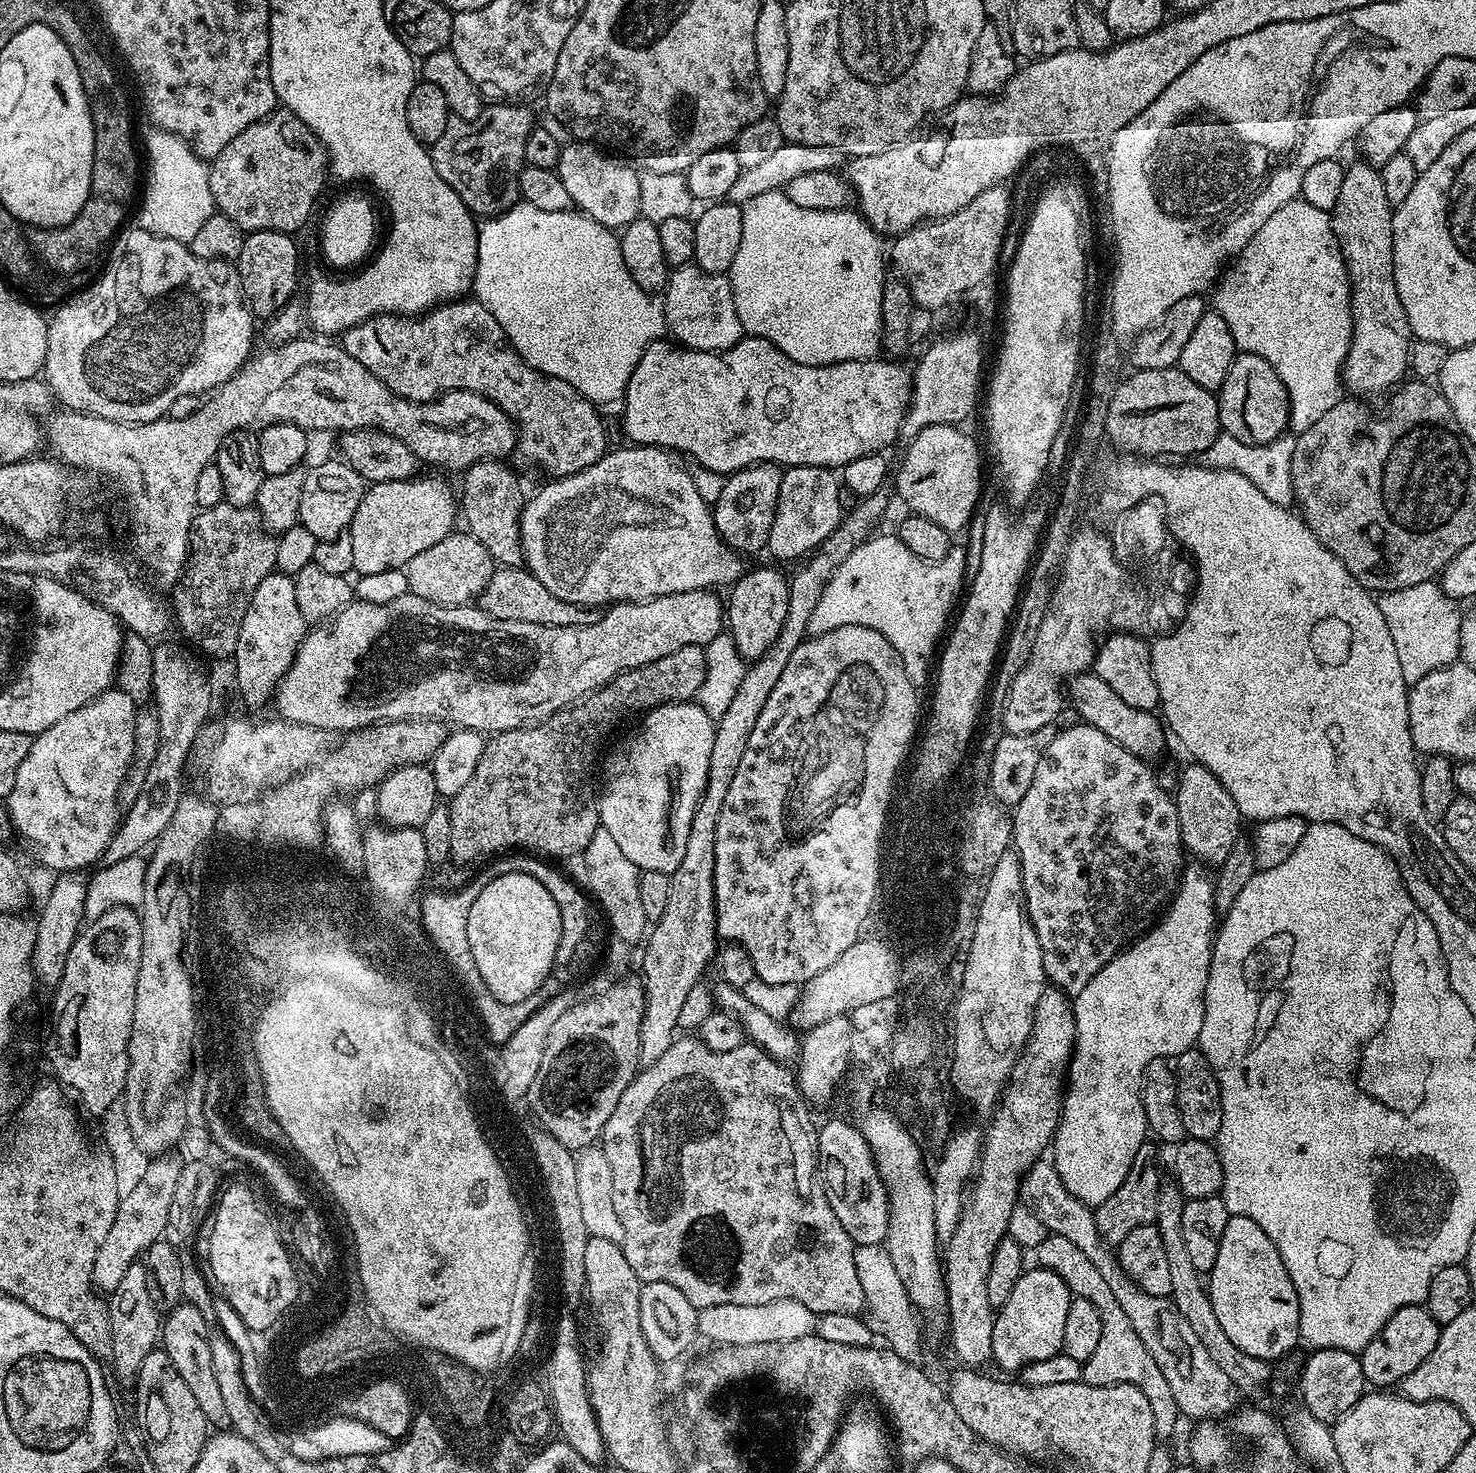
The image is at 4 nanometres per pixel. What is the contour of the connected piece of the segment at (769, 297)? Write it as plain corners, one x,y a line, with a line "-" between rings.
783,191
767,192
766,194
758,194
758,198
754,198
750,203
743,205
744,217
742,218
742,242
738,246
738,254
734,254
734,262
730,271
727,273
728,280
732,284
732,293
734,294
734,310
738,310
738,318
742,322
745,333
750,336
757,336
763,340
768,340
774,346
778,346
778,350
782,350
794,362
799,364
809,364
810,366
818,366
819,364
841,364
842,362
850,362
851,360
870,360
873,359
881,351
882,333
886,328
884,319
884,299
882,298
882,290
886,279
886,271
884,272
884,260
886,264
886,248
882,243
881,237
868,224
868,221
860,215
856,210
806,210
802,206
798,206
795,202
790,202
790,198
785,196

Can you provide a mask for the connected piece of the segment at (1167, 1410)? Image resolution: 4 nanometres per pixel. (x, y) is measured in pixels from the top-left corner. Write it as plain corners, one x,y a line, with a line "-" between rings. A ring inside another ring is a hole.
1049,1234
1045,1240
1038,1242
1034,1256
1039,1267
1050,1268
1060,1275
1073,1296
1081,1296
1094,1302
1098,1315
1102,1318
1102,1338
1094,1349
1094,1354
1090,1354
1090,1358
1082,1364
1083,1383
1098,1386
1129,1384
1142,1390
1142,1394
1146,1394
1150,1402
1150,1410
1154,1410
1154,1430
1157,1437
1164,1438
1170,1435
1175,1430
1176,1423
1182,1420
1178,1402
1174,1402
1174,1394
1166,1382
1166,1377
1162,1375
1162,1370
1158,1370
1158,1362
1154,1362
1154,1358
1150,1358
1150,1350
1142,1346
1142,1338
1138,1338
1134,1326
1130,1326
1126,1310
1118,1306
1114,1290
1110,1290
1108,1283
1102,1279
1102,1273
1095,1268
1094,1262
1090,1262
1090,1258
1086,1258
1086,1254
1082,1254
1082,1250
1078,1250
1078,1246
1070,1242
1070,1238
1062,1238
1055,1234

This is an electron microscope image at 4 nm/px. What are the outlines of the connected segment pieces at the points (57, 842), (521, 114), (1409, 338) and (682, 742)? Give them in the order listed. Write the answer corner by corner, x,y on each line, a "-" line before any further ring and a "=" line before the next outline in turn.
109,690
100,696
93,698
86,706
74,710
74,714
68,714
54,726
50,726
46,731
39,733
33,739
30,746
30,754
26,754
26,762
18,766
18,778
14,778
14,790
6,798
6,807
8,810
8,819
11,827
17,828
22,835
28,839
30,847
36,851
36,856
48,868
53,868
53,873
70,872
76,869
88,870
91,864
95,865
100,859
103,851
106,850
107,844
111,841
112,836
116,834
117,827
122,820
122,812
116,809
116,795
121,794
122,785
128,779
128,770
134,763
136,747
134,746
134,728
136,726
136,713
138,711
137,701
130,698
130,694
119,690
=
492,102
473,120
449,119
442,138
430,145
434,170
442,174
442,182
449,184
469,212
477,217
501,216
520,200
520,173
526,167
526,138
530,138
534,127
531,110
522,105
520,102
=
1367,162
1359,163
1345,167
1342,191
1330,213
1332,229
1348,267
1348,281
1352,284
1352,341
1346,354
1342,384
1356,398
1363,397
1363,392
1387,393
1395,389
1405,379
1404,371
1405,374
1409,371
1409,349
1414,340
1394,282
1394,205
1386,198
1379,168
=
696,702
663,704
653,708
641,720
644,721
641,722
640,729
629,738
628,745
613,758
612,769
608,772
608,781
604,784
604,792
602,788
602,791
599,793
600,828
608,832
610,838
614,838
614,842
618,842
622,854
626,854
626,858
630,858
630,862
634,862
634,866
640,869
641,872
658,870
659,872
670,874
674,870
678,870
678,866
682,866
682,857
686,855
686,838
690,838
690,822
694,822
694,810
702,798
704,787
706,786
706,778
710,770
710,749
714,746
716,726
713,717
709,716
708,711
705,708
701,708
699,703

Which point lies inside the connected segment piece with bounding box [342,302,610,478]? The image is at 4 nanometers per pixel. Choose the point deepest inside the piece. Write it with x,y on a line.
455,345

